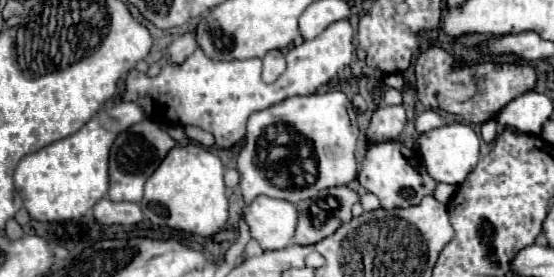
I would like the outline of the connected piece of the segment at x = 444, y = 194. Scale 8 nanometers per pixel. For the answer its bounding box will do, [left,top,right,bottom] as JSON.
[435,183,455,203]

